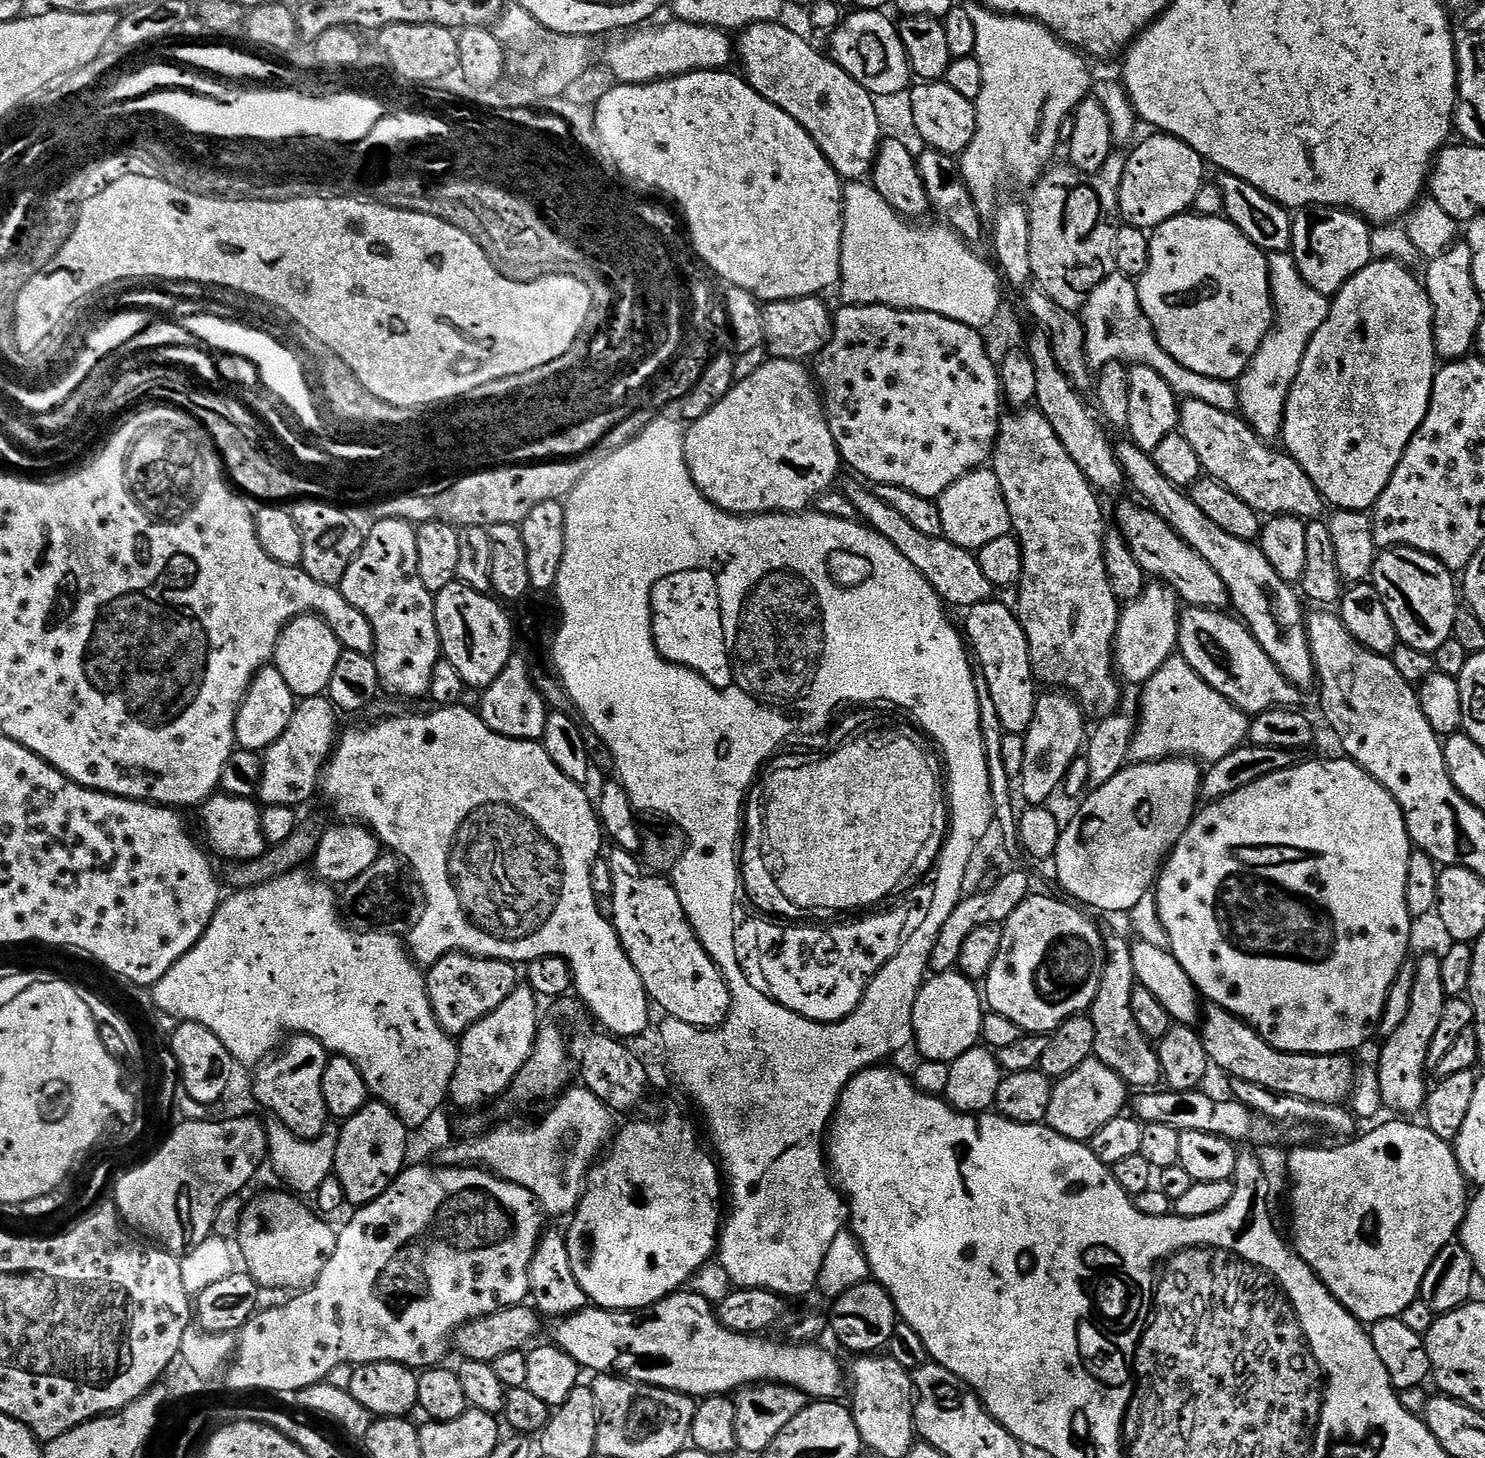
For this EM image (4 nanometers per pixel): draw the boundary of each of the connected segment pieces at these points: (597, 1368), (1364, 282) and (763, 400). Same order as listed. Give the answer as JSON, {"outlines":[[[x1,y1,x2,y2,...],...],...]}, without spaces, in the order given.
{"outlines":[[[681,1290,672,1293,671,1296,664,1300,658,1301,657,1304,652,1304,648,1308,637,1308,635,1312,610,1312,607,1308,598,1308,589,1306,584,1308,581,1312,576,1312,572,1316,565,1316,559,1321,560,1324,556,1328,556,1337,554,1343,556,1347,561,1348,566,1354,570,1354,570,1358,574,1358,574,1362,580,1364,581,1369,592,1371,592,1374,615,1374,626,1380,637,1380,639,1384,653,1384,659,1388,666,1390,674,1390,681,1392,693,1398,703,1398,705,1396,722,1396,725,1394,735,1393,741,1388,755,1386,761,1382,775,1382,777,1384,785,1384,791,1388,797,1388,803,1392,805,1397,811,1398,813,1401,817,1400,835,1400,841,1399,840,1395,845,1395,846,1392,846,1372,840,1369,840,1364,827,1352,824,1348,815,1348,815,1343,789,1343,781,1342,779,1344,776,1340,763,1340,765,1337,760,1334,749,1334,746,1332,731,1332,726,1330,726,1326,716,1316,716,1310,713,1301,702,1298,691,1290]],[[1373,259,1372,263,1362,270,1358,270,1358,274,1354,274,1354,278,1350,278,1350,282,1346,282,1346,286,1342,286,1340,292,1331,297,1326,322,1322,322,1322,326,1318,326,1318,334,1314,334,1314,338,1302,358,1298,378,1294,378,1288,401,1284,407,1282,441,1284,440,1285,445,1283,444,1283,447,1289,456,1296,459,1298,466,1302,466,1302,470,1306,470,1310,482,1314,482,1314,486,1320,491,1321,496,1336,510,1368,512,1375,505,1382,490,1386,490,1406,446,1412,441,1418,426,1422,426,1428,413,1432,397,1432,383,1438,371,1438,357,1434,346,1434,320,1428,292,1424,289,1421,277,1417,273,1415,276,1412,272,1414,271,1409,265,1401,264,1397,260]],[[770,358,758,370,754,370,754,374,750,374,750,378,736,381,726,394,726,398,722,398,722,402,718,402,718,406,714,406,714,410,702,414,702,418,693,420,687,425,684,434,686,466,698,486,698,490,714,506,718,506,724,512,735,512,738,516,760,516,763,512,803,512,809,506,815,505,812,503,835,482,836,475,839,474,840,468,842,469,840,452,836,448,834,434,830,434,830,426,824,416,822,396,814,383,813,373,809,369,807,372,804,368,807,367,795,360]]]}

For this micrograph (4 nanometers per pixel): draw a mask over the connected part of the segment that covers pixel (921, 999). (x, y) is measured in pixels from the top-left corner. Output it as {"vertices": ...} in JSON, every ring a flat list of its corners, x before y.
{"vertices":[[959,970,933,975,931,978,925,979,924,983,921,984,914,1002,912,1035,914,1037,914,1048,921,1052,919,1055,923,1059,951,1062,957,1060,962,1054,966,1054,966,1050,977,1047,980,1040,982,1018,986,1008,982,1003,981,989,979,992,976,988,979,987,968,977,961,974]]}

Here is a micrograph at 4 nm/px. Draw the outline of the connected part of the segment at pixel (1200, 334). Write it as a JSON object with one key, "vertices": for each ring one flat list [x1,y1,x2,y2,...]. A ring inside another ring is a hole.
{"vertices":[[1185,214,1157,226,1150,236,1150,262,1136,288,1142,310,1166,354,1207,378,1239,381,1274,323,1268,256,1224,216]]}

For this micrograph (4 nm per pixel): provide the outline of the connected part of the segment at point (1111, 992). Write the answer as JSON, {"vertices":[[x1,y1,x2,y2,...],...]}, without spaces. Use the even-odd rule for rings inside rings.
{"vertices":[[1109,935,1104,942,1104,965,1098,982,1098,994,1090,1009,1094,1022,1094,1056,1110,1066,1110,1070,1122,1077,1125,1084,1136,1090,1148,1090,1161,1083,1160,1059,1153,1041,1142,1034,1142,1030,1138,1030,1138,1022,1134,1022,1130,998,1136,987,1132,944,1120,936]]}

